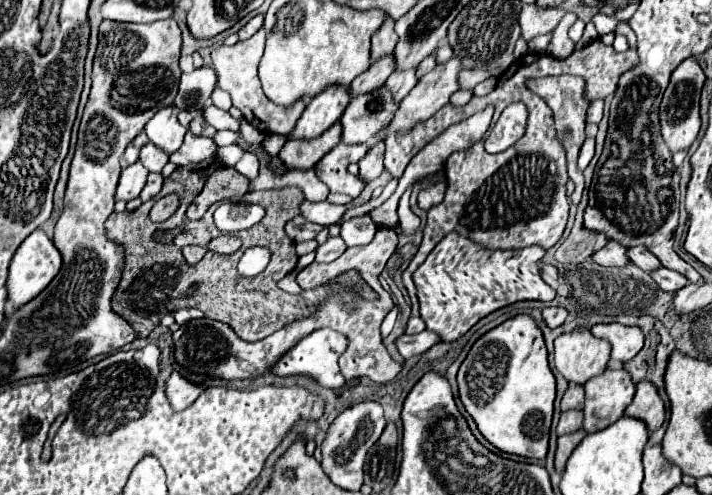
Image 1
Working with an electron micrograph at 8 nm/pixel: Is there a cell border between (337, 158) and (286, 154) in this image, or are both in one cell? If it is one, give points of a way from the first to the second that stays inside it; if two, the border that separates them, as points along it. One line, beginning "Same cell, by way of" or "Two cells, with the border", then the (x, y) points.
Two cells, with the border (315, 168), (318, 161), (321, 161), (322, 157), (325, 157), (341, 140)

